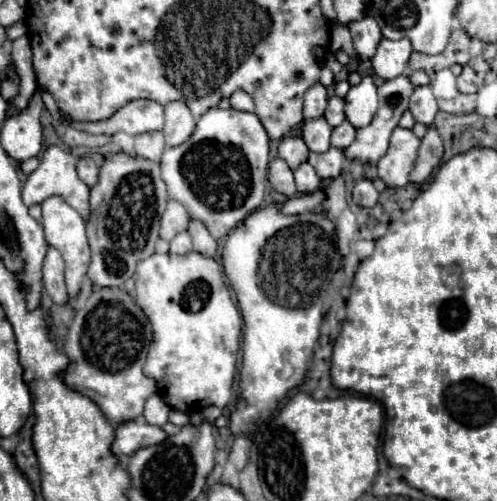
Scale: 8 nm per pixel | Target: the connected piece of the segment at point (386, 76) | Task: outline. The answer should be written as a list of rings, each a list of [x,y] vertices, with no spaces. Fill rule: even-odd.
[[[382,38],[370,62],[372,62],[376,76],[380,76],[382,80],[390,80],[406,72],[406,62],[410,54],[412,54],[412,46],[408,38],[400,38],[400,40]]]

